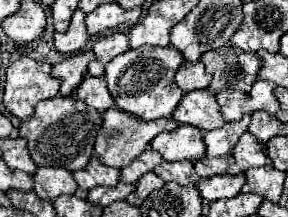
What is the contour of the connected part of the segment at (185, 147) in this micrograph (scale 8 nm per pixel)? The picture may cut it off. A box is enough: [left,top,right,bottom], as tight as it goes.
[151,125,205,161]

